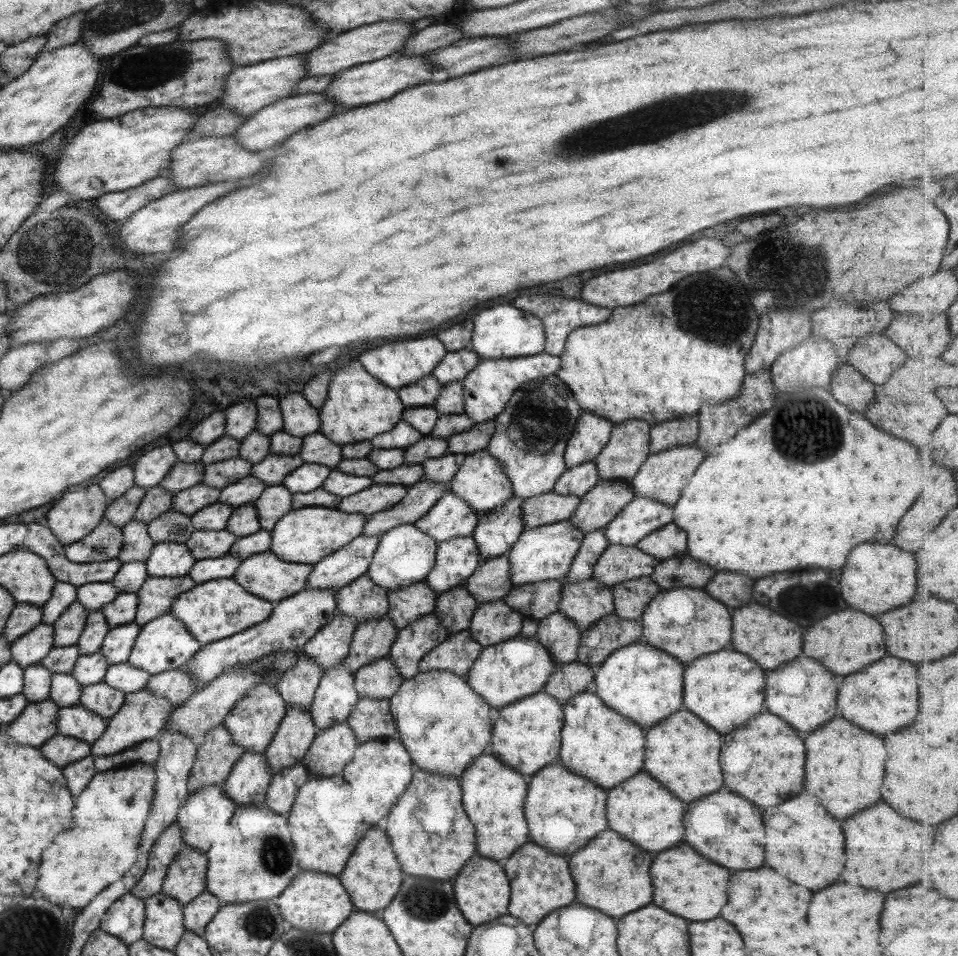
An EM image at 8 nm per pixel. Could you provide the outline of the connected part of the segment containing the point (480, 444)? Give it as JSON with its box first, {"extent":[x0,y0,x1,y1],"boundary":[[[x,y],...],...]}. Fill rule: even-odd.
{"extent":[447,420,494,455],"boundary":[[[494,420],[473,424],[471,428],[453,434],[447,439],[447,453],[468,455],[486,448],[492,433],[494,432]]]}

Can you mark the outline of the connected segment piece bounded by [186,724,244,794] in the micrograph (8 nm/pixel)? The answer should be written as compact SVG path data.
M222 724L209 730L196 742L195 759L186 778L187 794L205 785L221 785L235 761L244 753L243 747L235 744Z

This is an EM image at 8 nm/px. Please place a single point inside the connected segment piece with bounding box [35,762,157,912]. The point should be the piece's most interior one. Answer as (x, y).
(109, 814)

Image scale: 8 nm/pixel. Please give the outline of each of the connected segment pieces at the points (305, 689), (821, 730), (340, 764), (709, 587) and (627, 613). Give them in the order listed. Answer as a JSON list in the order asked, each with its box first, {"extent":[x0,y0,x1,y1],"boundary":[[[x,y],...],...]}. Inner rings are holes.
[{"extent":[274,652,323,710],"boundary":[[[300,652],[297,661],[283,672],[274,688],[283,698],[285,706],[297,705],[308,710],[323,673],[313,659]]]},{"extent":[805,716,885,818],"boundary":[[[839,716],[817,727],[805,738],[805,752],[805,790],[817,796],[831,816],[847,818],[879,800],[885,746],[875,734],[863,732]]]},{"extent":[300,721,356,778],"boundary":[[[345,721],[335,723],[316,731],[300,763],[309,778],[335,775],[351,761],[356,745],[351,727]]]},{"extent":[704,572,753,604],"boundary":[[[719,572],[709,579],[704,591],[715,600],[717,600],[717,596],[725,596],[725,598],[729,596],[729,598],[733,598],[731,604],[749,604],[751,602],[751,588],[753,588],[751,578]]]},{"extent":[610,576,661,621],"boundary":[[[650,576],[626,580],[610,588],[613,613],[624,620],[638,621],[645,605],[661,592]]]}]

